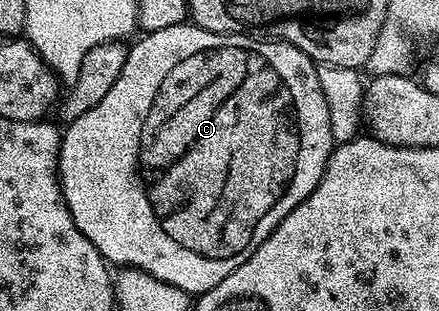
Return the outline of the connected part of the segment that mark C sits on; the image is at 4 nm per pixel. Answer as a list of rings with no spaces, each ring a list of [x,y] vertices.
[[[191,22],[166,26],[166,30],[154,30],[141,37],[136,45],[128,48],[128,57],[118,74],[118,82],[110,86],[106,98],[102,98],[94,110],[86,110],[86,114],[63,129],[60,138],[60,189],[74,218],[74,226],[78,226],[80,233],[94,242],[109,265],[118,264],[121,269],[136,268],[189,294],[208,292],[218,286],[226,274],[242,266],[242,262],[246,262],[246,258],[250,258],[250,254],[266,242],[282,218],[286,218],[294,206],[301,204],[316,189],[334,147],[330,110],[319,85],[317,65],[305,52],[282,40],[257,38],[252,34],[208,32]]]

